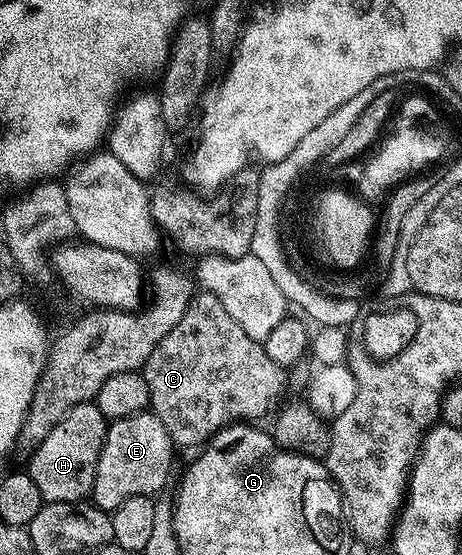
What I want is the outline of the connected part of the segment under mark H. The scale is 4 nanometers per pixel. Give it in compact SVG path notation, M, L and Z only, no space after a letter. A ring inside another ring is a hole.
M95 402L74 405L46 433L46 437L31 452L32 460L26 464L38 493L42 493L45 503L78 503L87 500L92 493L94 473L98 469L98 457L106 441L109 419L96 407Z

